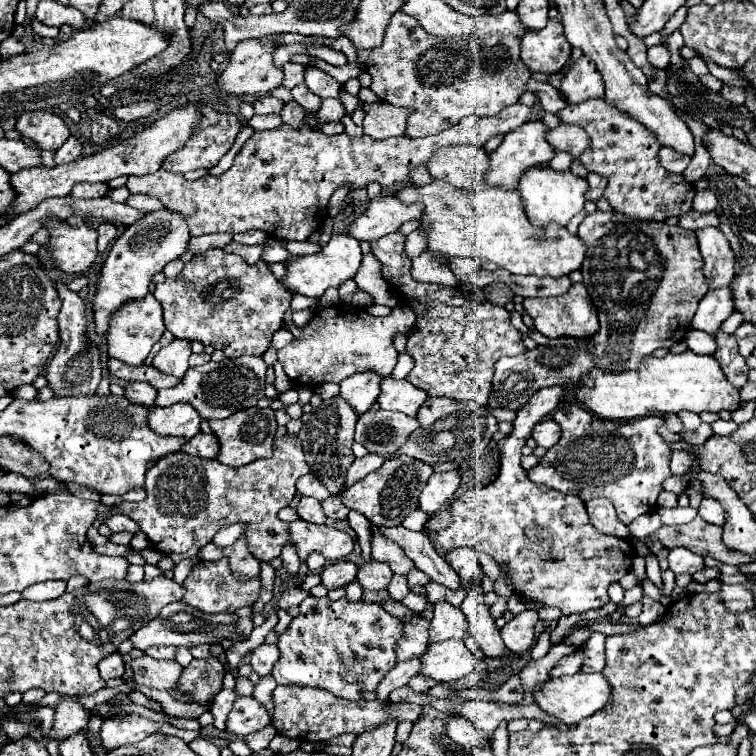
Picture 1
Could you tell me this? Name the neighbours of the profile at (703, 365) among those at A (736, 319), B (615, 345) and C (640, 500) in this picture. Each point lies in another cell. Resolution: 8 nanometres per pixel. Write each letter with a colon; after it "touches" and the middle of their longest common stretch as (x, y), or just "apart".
A: apart
B: touches (623, 370)
C: touches (611, 419)

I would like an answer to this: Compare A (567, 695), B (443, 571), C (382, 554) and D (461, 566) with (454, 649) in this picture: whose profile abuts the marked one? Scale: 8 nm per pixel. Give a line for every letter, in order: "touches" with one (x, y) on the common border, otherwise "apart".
A: apart
B: apart
C: apart
D: apart

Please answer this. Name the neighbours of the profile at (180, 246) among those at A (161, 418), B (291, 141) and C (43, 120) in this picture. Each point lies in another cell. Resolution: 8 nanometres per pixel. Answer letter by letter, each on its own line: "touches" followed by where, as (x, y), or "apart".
A: apart
B: touches (183, 215)
C: apart

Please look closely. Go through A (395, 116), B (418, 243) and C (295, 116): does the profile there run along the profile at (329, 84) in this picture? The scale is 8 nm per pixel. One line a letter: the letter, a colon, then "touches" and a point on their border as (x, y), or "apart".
A: apart
B: apart
C: apart

